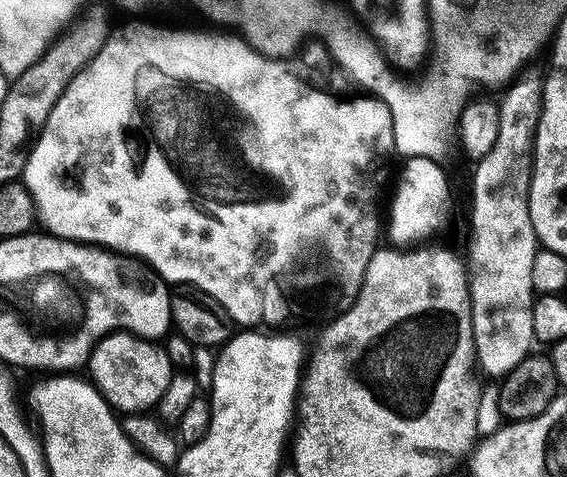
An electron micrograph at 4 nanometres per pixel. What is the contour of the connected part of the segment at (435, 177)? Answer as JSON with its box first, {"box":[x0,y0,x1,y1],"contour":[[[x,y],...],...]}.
{"box":[385,157,451,247],"contour":[[[408,157],[402,163],[399,186],[391,197],[391,222],[388,225],[386,222],[385,233],[391,236],[392,246],[411,247],[434,238],[431,236],[446,223],[451,213],[451,185],[439,161],[428,157]]]}

